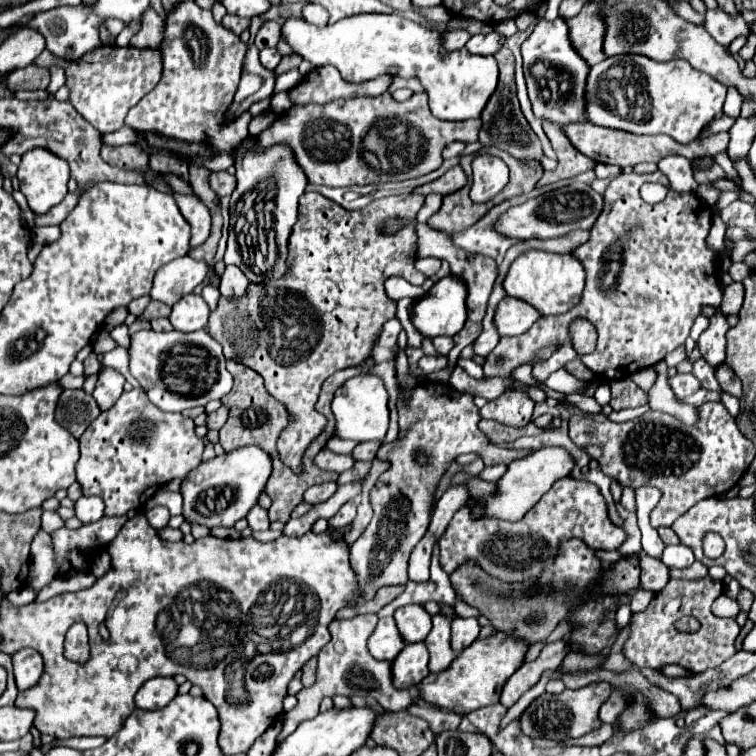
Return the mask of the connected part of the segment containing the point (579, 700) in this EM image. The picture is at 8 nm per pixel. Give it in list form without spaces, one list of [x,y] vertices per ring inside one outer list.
[[[604,681],[602,683],[590,683],[590,685],[586,685],[582,689],[576,689],[576,691],[564,689],[560,695],[542,693],[524,711],[524,715],[520,719],[522,731],[530,737],[546,737],[546,739],[556,739],[556,741],[582,737],[582,735],[600,727],[598,709],[610,697],[610,693],[612,693],[612,685],[604,683]]]

